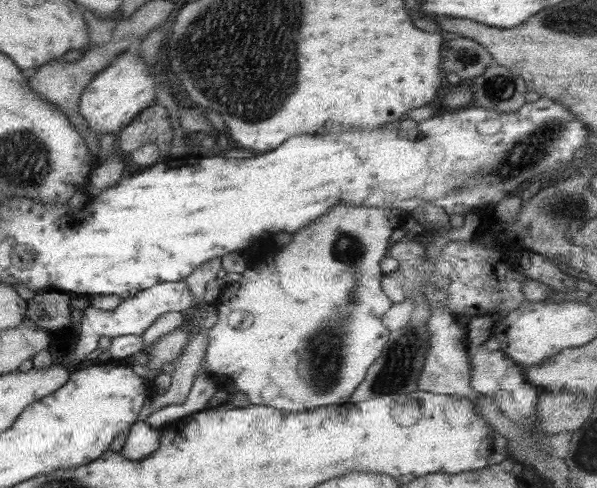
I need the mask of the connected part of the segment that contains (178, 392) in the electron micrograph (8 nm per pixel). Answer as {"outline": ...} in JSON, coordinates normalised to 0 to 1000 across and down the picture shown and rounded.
{"outline":[[[322,678],[286,768],[286,785],[270,814],[245,816],[233,836],[228,863],[240,863],[250,848],[281,830],[312,824],[325,773],[342,754],[348,691],[342,678]]]}

